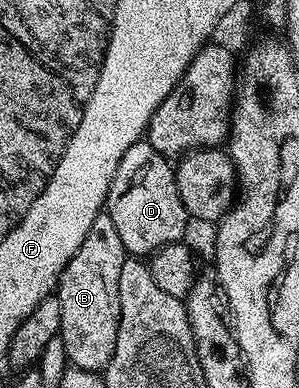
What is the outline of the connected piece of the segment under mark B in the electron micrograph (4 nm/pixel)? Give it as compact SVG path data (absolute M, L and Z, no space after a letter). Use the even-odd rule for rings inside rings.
M107 212L94 220L82 248L74 252L70 264L60 273L54 296L62 304L62 324L58 337L66 348L69 363L83 370L103 371L114 356L120 323L120 297L118 272L122 268L126 251L118 237L118 228Z

